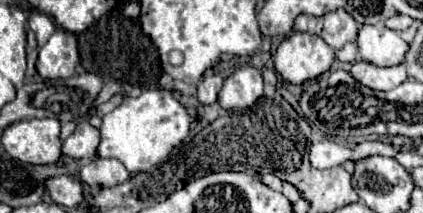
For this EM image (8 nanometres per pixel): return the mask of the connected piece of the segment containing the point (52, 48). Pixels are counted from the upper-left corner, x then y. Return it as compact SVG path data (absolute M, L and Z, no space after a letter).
M58 28L46 46L40 48L36 70L42 78L56 80L56 78L70 78L80 64L78 58L78 42L72 32Z

